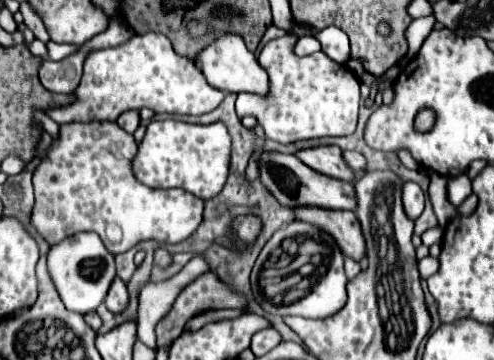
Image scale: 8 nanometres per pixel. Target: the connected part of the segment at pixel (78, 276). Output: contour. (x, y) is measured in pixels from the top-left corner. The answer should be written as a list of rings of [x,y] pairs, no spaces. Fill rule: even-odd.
[[[77,233],[61,243],[53,245],[47,253],[47,271],[51,273],[51,279],[61,295],[61,301],[69,311],[75,313],[89,313],[95,311],[97,305],[105,301],[105,295],[109,291],[109,285],[115,277],[115,259],[113,255],[105,249],[97,233]]]

